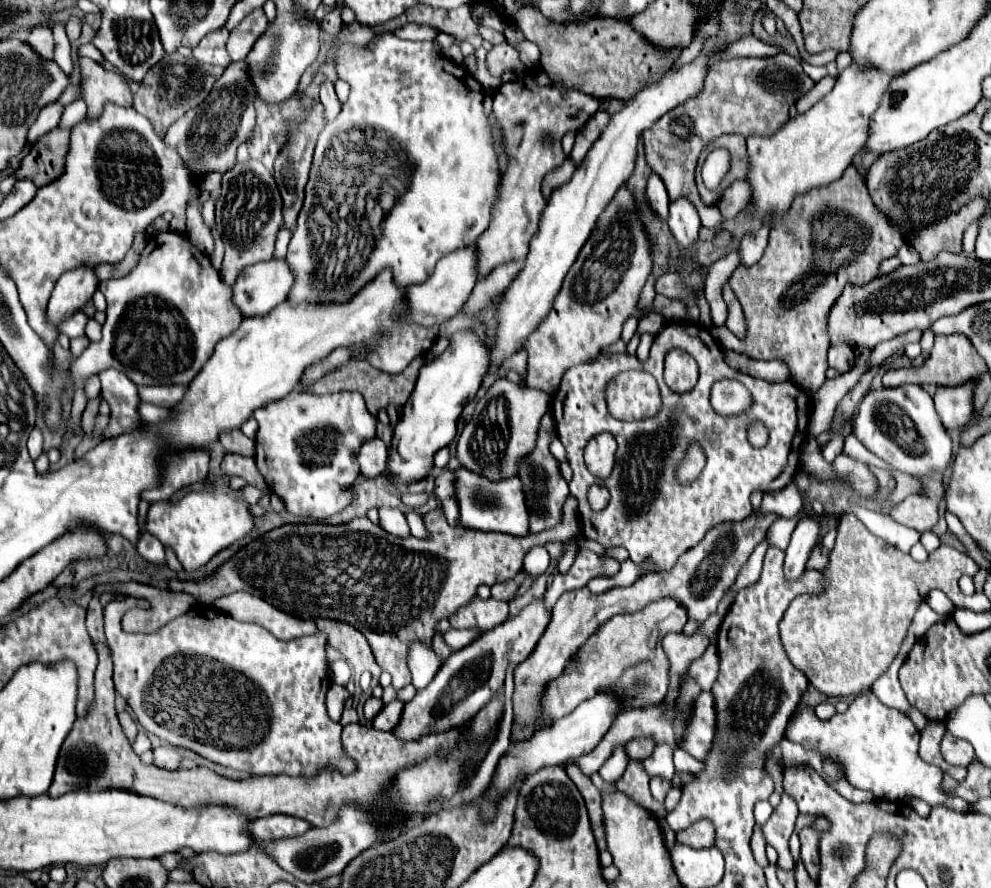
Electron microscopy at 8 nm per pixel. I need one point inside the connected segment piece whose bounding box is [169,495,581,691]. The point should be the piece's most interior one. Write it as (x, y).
(393, 589)

